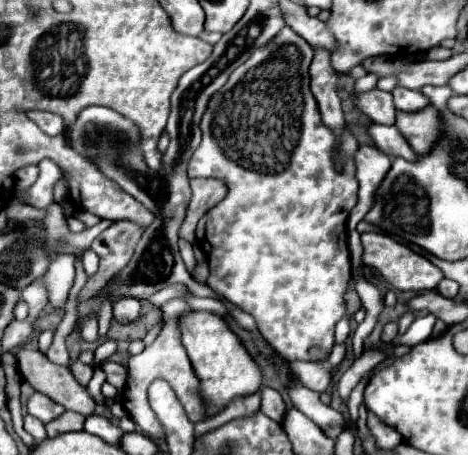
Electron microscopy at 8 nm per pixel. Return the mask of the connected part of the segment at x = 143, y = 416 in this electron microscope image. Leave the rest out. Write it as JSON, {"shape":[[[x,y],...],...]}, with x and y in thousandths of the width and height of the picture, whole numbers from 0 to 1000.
{"shape":[[[365,657],[344,675],[344,684],[348,684],[348,723],[318,763],[310,763],[297,780],[284,780],[276,789],[276,833],[271,833],[267,864],[263,864],[263,895],[271,899],[280,921],[323,960],[348,960],[348,943],[344,943],[327,899],[318,899],[318,881],[314,881],[314,855],[318,855],[323,837],[335,829],[348,829],[361,837],[361,846],[378,864],[387,890],[395,895],[395,903],[412,930],[434,921],[429,881],[421,881],[421,829],[412,829],[412,811],[404,802],[395,763],[387,758],[387,727],[382,727],[382,701],[391,692],[408,688],[408,675],[404,675],[400,657]]]}

